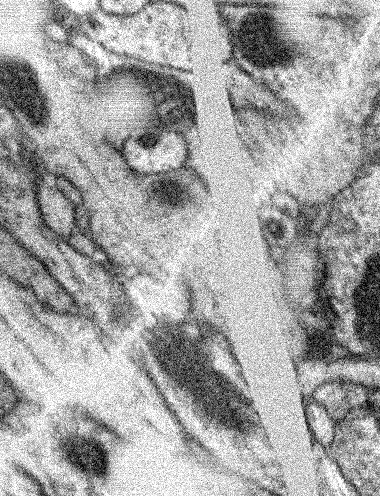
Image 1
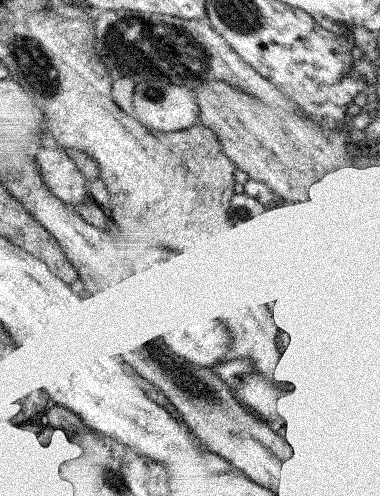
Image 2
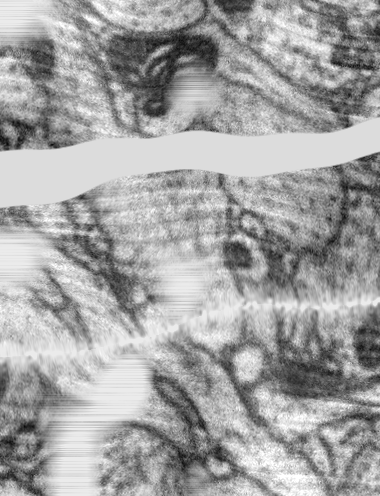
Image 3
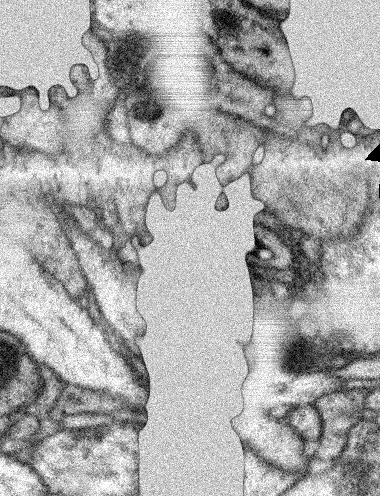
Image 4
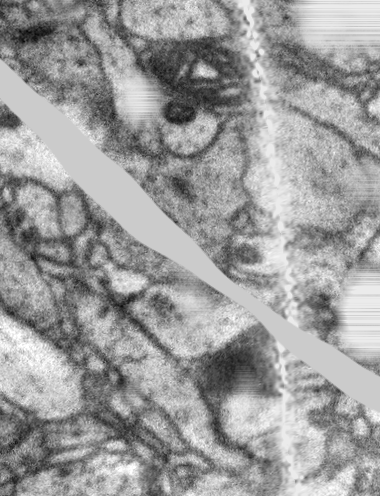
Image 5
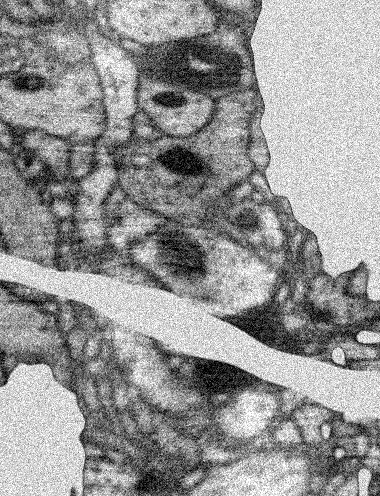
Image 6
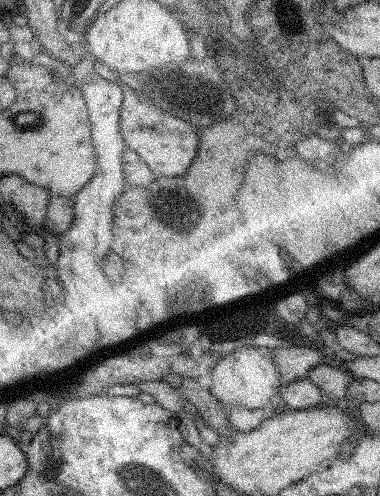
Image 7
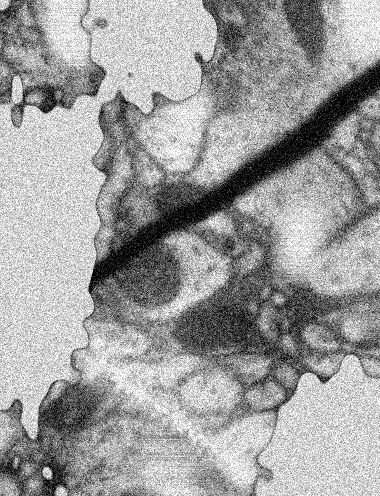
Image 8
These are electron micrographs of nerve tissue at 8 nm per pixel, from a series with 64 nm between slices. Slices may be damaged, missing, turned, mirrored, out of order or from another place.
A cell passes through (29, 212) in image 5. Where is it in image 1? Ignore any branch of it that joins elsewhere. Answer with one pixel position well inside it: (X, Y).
(58, 214)

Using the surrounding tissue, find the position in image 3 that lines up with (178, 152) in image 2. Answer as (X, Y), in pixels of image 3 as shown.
(181, 189)

